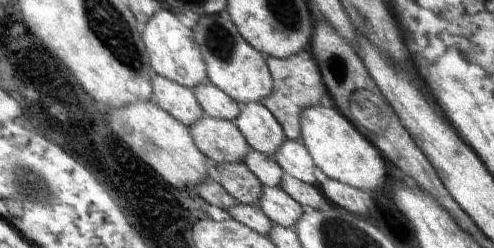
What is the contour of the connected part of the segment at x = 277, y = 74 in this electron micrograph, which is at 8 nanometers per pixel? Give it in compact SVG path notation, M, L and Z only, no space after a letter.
M290 55L288 59L274 59L266 57L266 65L272 78L272 95L262 99L262 105L274 115L290 141L302 143L300 115L306 107L327 104L329 92L327 91L318 65L313 58L304 59L298 55Z

